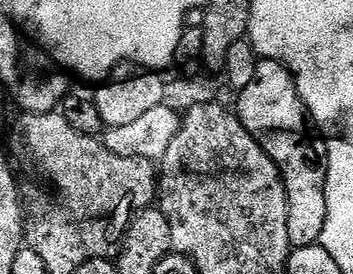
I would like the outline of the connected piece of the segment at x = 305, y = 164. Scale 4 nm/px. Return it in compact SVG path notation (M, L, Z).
M261 62L257 69L257 76L243 92L238 104L240 120L250 129L250 133L278 161L284 174L284 181L288 184L288 204L290 205L290 237L293 244L305 247L311 243L319 244L324 237L324 226L328 220L326 209L326 181L330 181L330 145L326 133L322 133L322 125L318 117L310 109L310 105L302 97L294 77L285 67L277 63Z

